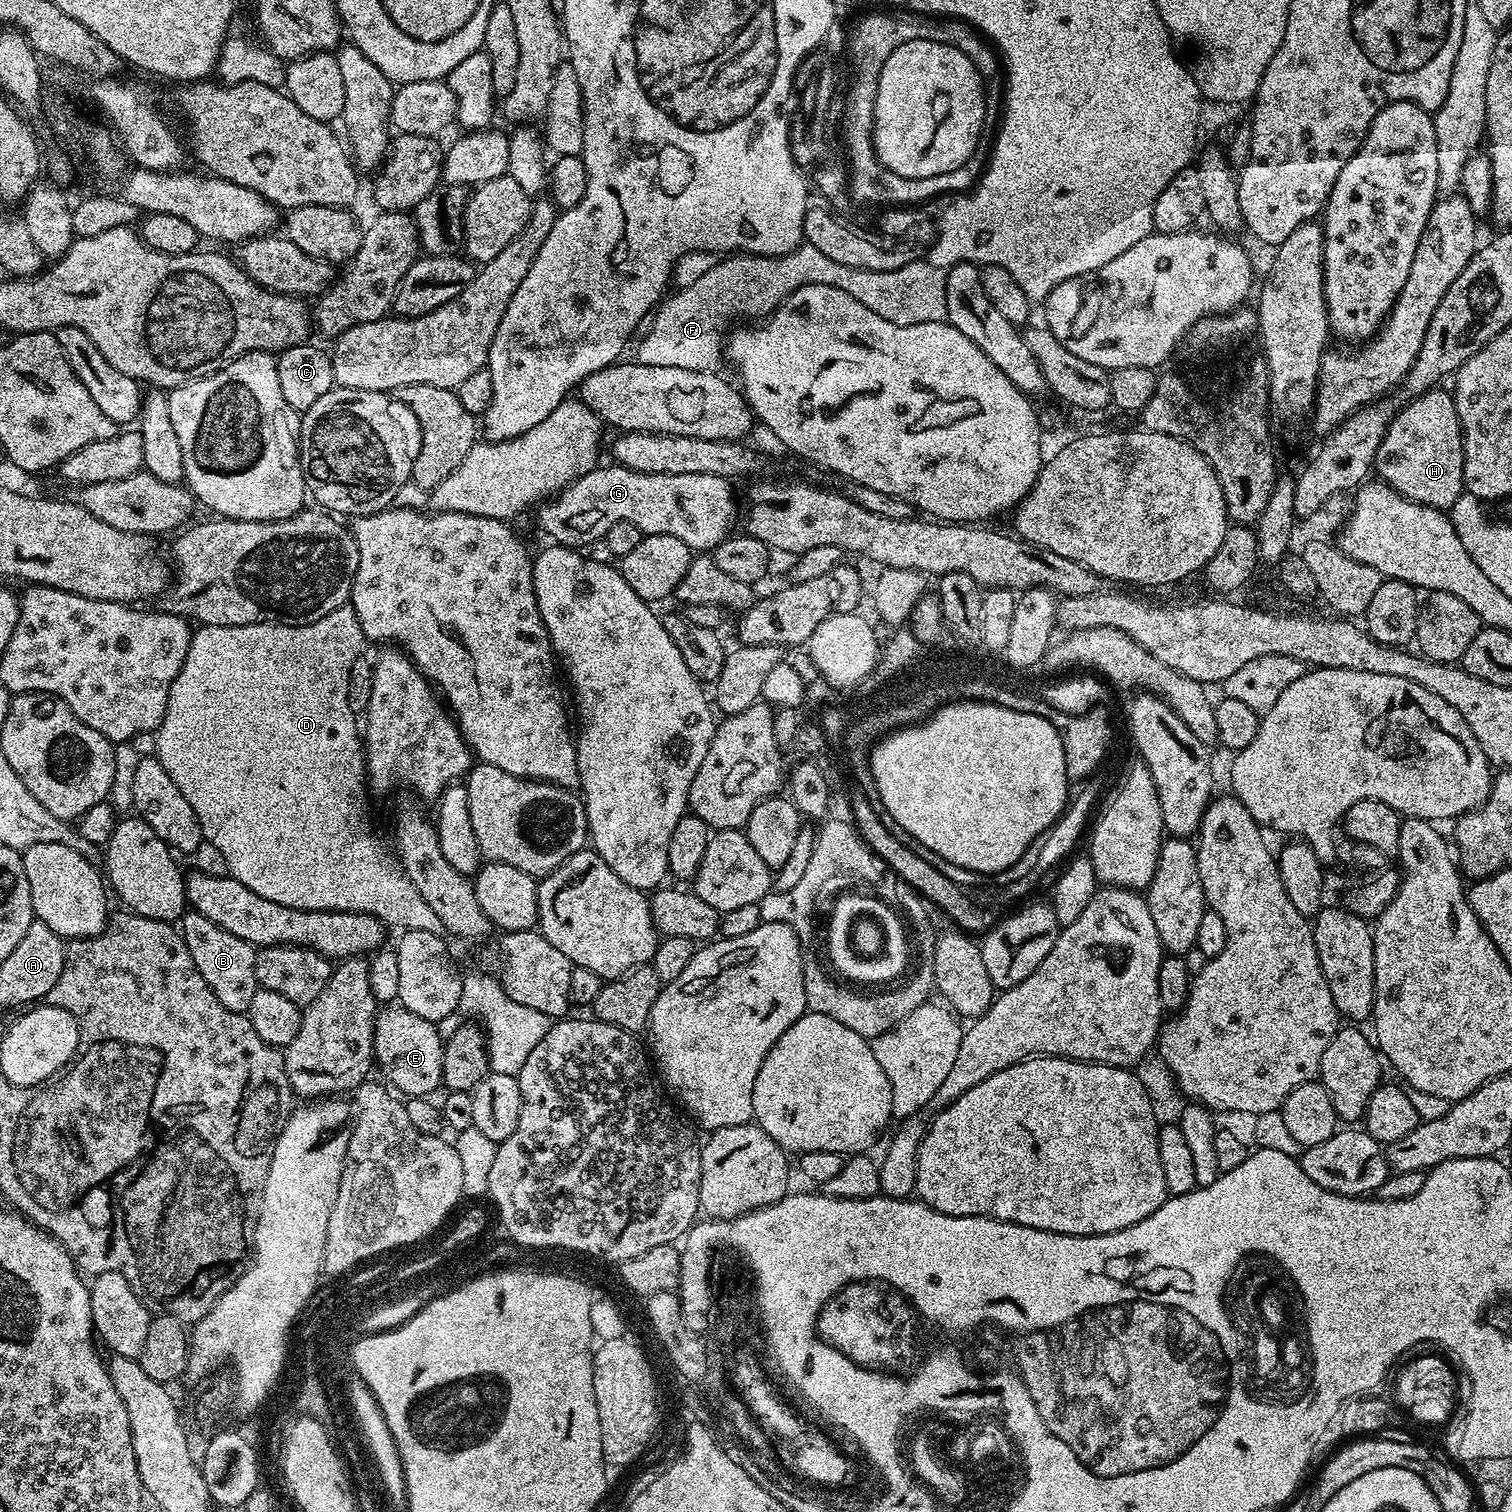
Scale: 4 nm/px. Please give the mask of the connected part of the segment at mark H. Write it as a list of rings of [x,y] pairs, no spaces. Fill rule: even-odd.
[[[1440,391],[1423,392],[1421,396],[1409,399],[1408,405],[1393,415],[1388,433],[1376,455],[1374,472],[1375,475],[1380,475],[1377,477],[1383,483],[1390,485],[1395,492],[1413,500],[1414,503],[1450,510],[1464,492],[1464,431],[1460,425],[1453,393]]]

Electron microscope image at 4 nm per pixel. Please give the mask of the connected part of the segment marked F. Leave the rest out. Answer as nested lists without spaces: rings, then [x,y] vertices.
[[[807,242],[785,256],[732,254],[719,259],[694,285],[674,291],[672,297],[669,295],[659,305],[656,321],[648,324],[646,338],[635,349],[635,359],[646,366],[716,372],[720,359],[723,361],[726,356],[728,323],[735,316],[767,317],[792,293],[811,284],[834,286],[834,290],[842,290],[850,294],[850,298],[858,298],[862,306],[874,310],[874,314],[882,314],[886,322],[894,322],[898,326],[947,321],[945,275],[945,269],[935,268],[927,262],[909,262],[906,266],[885,272],[846,266]]]

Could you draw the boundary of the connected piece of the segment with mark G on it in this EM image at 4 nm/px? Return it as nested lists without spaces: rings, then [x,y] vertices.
[[[597,466],[539,505],[540,528],[549,541],[580,550],[602,540],[614,522],[634,522],[647,535],[674,535],[691,550],[704,554],[735,529],[733,481],[714,474],[652,475],[611,467]]]

